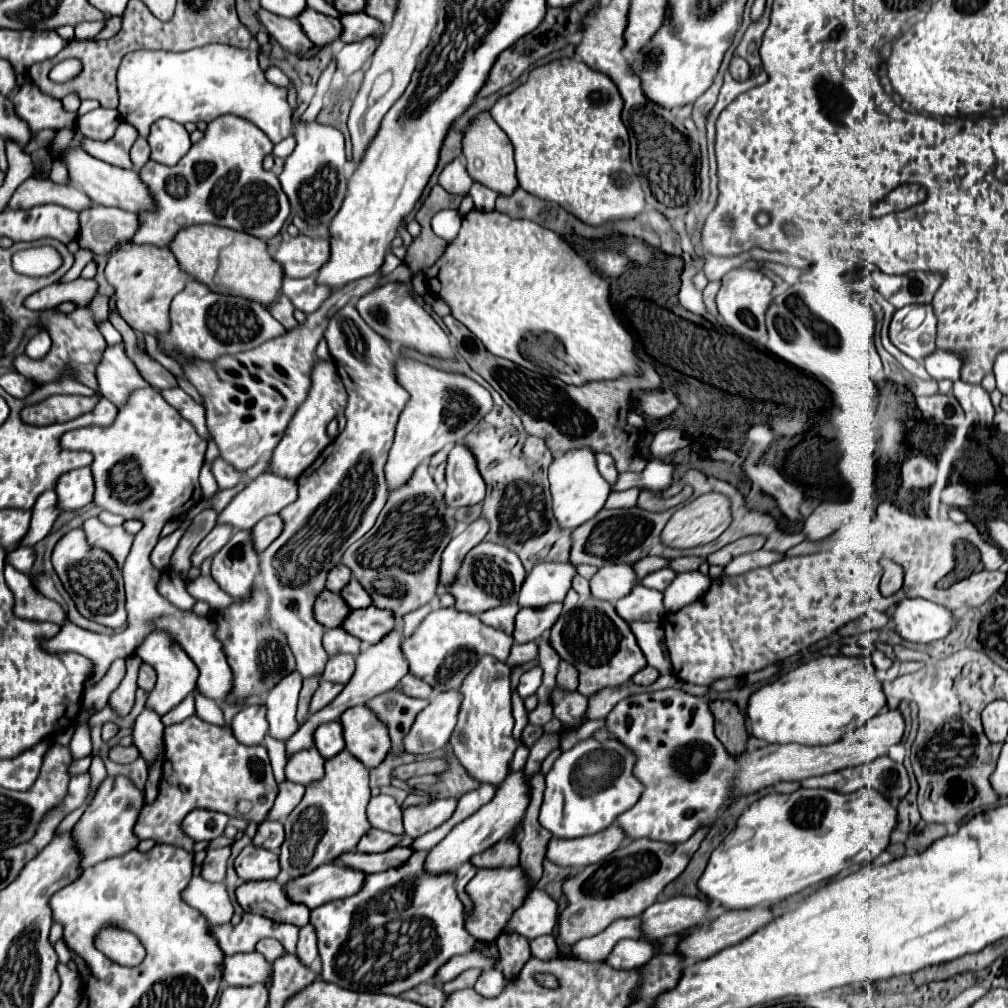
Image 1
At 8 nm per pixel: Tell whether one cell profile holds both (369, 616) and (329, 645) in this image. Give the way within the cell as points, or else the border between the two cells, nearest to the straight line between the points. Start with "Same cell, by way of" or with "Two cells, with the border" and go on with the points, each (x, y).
Two cells, with the border (341, 627), (350, 635), (354, 635), (354, 637), (361, 639), (364, 645)

